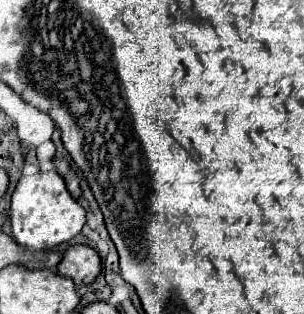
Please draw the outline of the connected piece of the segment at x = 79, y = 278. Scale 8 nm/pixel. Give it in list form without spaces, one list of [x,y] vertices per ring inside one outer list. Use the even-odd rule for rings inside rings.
[[[89,245],[67,247],[61,263],[57,265],[57,273],[63,277],[71,277],[77,287],[93,283],[99,271],[101,271],[101,259],[97,251]]]

